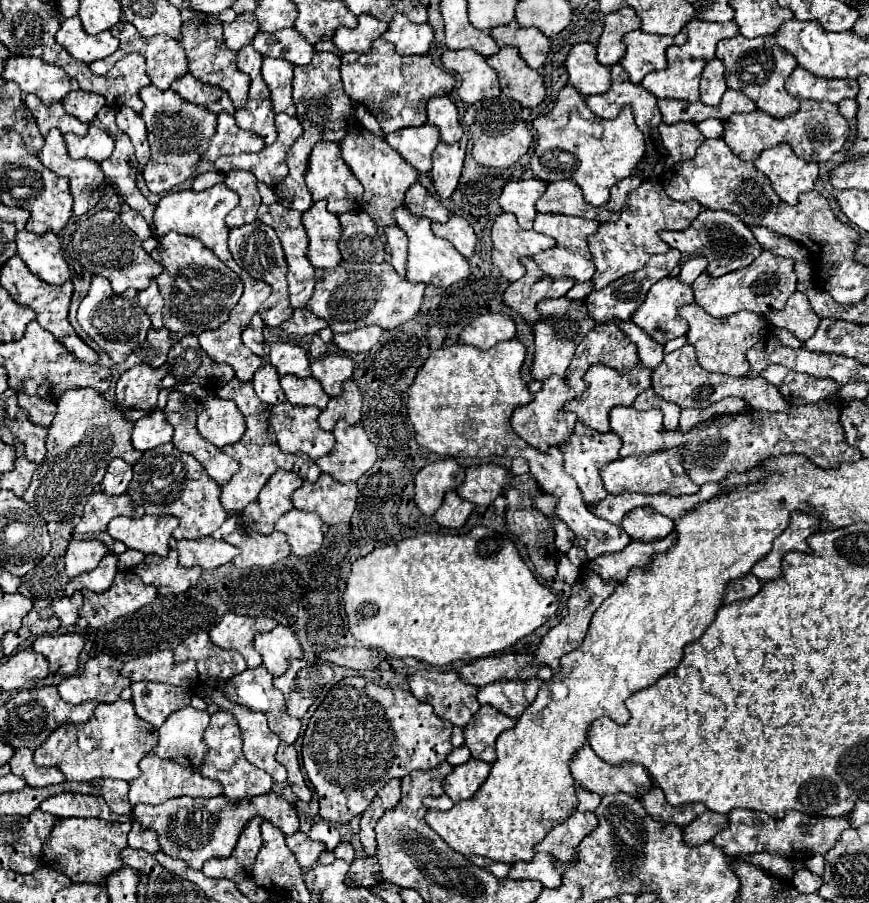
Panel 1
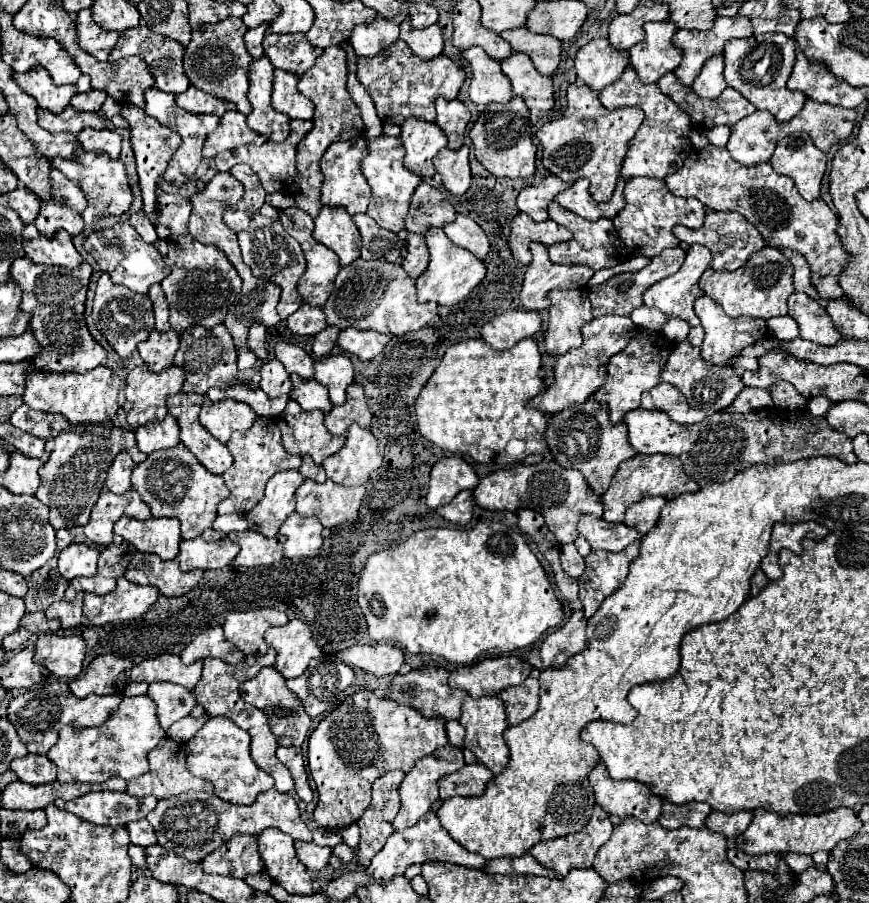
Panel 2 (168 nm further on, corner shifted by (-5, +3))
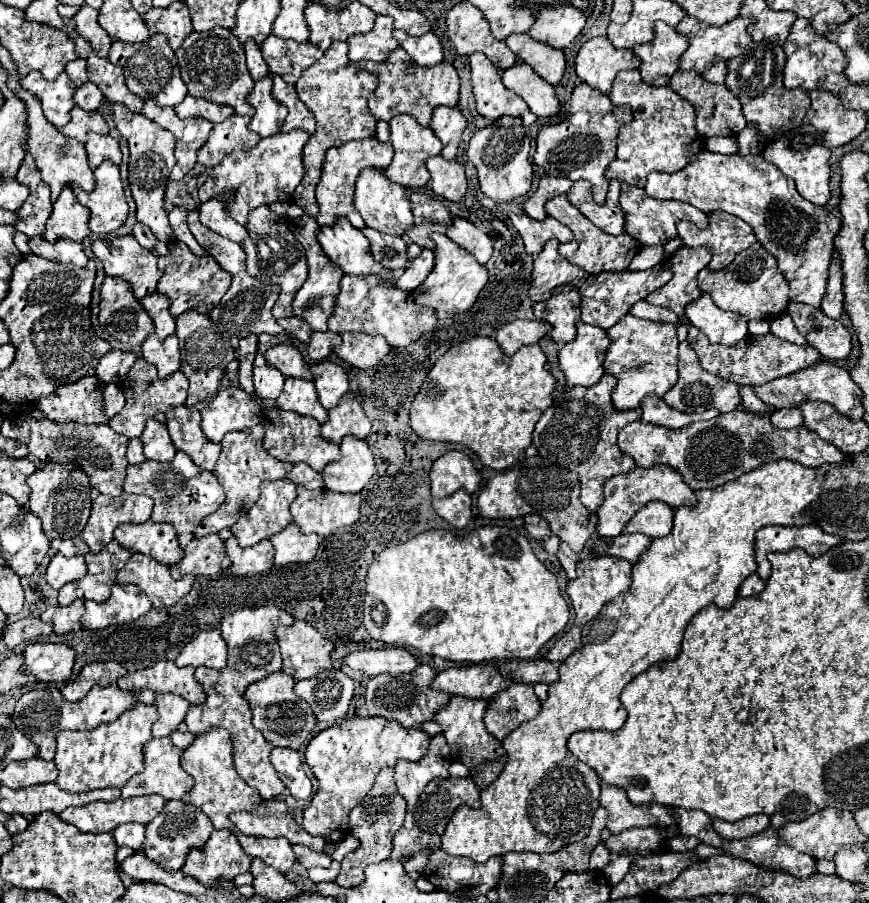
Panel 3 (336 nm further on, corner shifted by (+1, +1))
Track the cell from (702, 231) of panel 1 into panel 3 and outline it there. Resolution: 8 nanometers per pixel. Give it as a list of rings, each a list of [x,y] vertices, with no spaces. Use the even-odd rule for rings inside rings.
[[[710,212],[706,230],[678,222],[678,234],[686,246],[704,246],[712,252],[712,270],[724,270],[742,250],[756,244],[752,228],[728,212]]]

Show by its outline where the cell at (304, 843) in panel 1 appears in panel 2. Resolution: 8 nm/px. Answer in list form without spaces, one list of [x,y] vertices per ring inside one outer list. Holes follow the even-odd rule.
[[[296,842],[296,856],[308,870],[322,870],[332,856],[332,848],[322,848],[314,842]]]

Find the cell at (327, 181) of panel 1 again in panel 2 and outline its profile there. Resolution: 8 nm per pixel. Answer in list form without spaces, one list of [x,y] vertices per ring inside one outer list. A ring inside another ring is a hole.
[[[358,136],[348,142],[334,142],[326,150],[322,158],[322,174],[324,174],[324,184],[322,184],[322,204],[324,206],[342,206],[350,216],[366,212],[368,202],[370,202],[370,186],[366,178],[360,172],[360,162],[368,154],[368,140],[364,136]]]

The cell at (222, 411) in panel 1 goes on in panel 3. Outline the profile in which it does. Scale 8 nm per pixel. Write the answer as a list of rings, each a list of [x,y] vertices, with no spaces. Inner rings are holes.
[[[242,388],[220,390],[214,400],[200,410],[202,430],[210,442],[220,442],[226,432],[246,430],[262,422],[264,414],[258,402]]]

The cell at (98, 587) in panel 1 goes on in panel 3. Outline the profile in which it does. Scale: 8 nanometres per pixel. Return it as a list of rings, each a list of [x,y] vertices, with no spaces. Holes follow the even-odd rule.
[[[112,540],[100,552],[96,554],[88,552],[84,558],[86,558],[88,574],[78,582],[70,582],[58,590],[58,603],[61,606],[70,605],[74,598],[94,600],[94,602],[108,600],[110,588],[116,582],[116,574],[130,558],[130,552],[122,548],[116,540]]]

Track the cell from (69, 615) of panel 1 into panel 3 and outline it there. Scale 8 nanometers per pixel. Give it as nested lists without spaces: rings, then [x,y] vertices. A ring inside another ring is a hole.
[[[74,600],[70,606],[48,606],[40,618],[44,622],[52,622],[56,634],[66,634],[72,630],[76,622],[80,622],[82,614],[84,614],[84,602]]]

